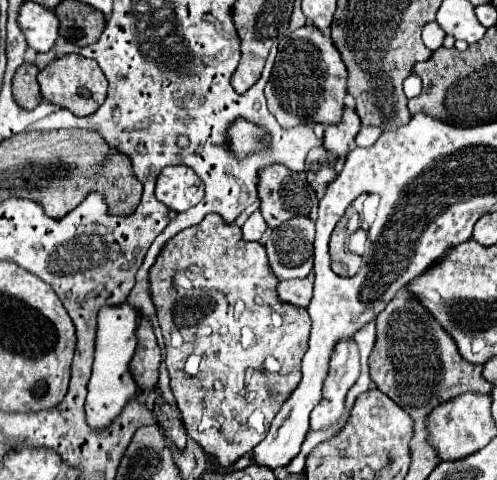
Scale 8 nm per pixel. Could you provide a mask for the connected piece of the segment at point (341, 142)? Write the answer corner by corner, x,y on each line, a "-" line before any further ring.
345,106
341,122
339,124
331,124
331,126
325,128
323,146
329,152
333,152
335,156
347,156
357,132
359,132
359,128
361,128
359,116
355,114
355,110

